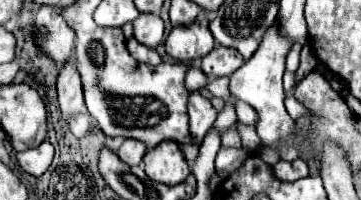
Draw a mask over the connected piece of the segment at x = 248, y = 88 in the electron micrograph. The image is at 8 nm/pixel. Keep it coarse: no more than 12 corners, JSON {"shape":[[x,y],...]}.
{"shape":[[277,22],[235,74],[231,94],[259,114],[265,146],[295,134],[283,106],[293,42]]}

